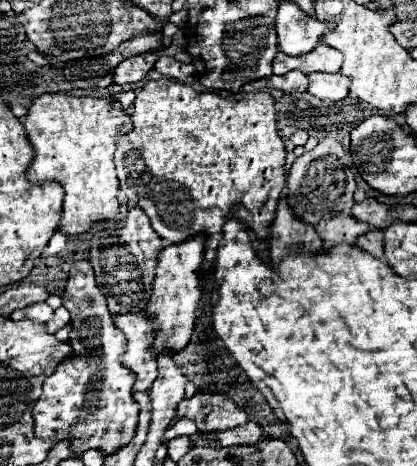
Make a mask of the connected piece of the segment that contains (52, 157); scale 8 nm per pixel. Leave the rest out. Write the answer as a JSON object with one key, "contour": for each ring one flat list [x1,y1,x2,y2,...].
{"contour":[[42,95,32,101,24,119,24,129,36,151,28,169,30,183,56,181,64,187,64,211,60,229,68,237,82,235,96,221,120,221,118,177,114,169,116,135,130,133,130,115,118,107,118,101,74,97,74,95]]}

